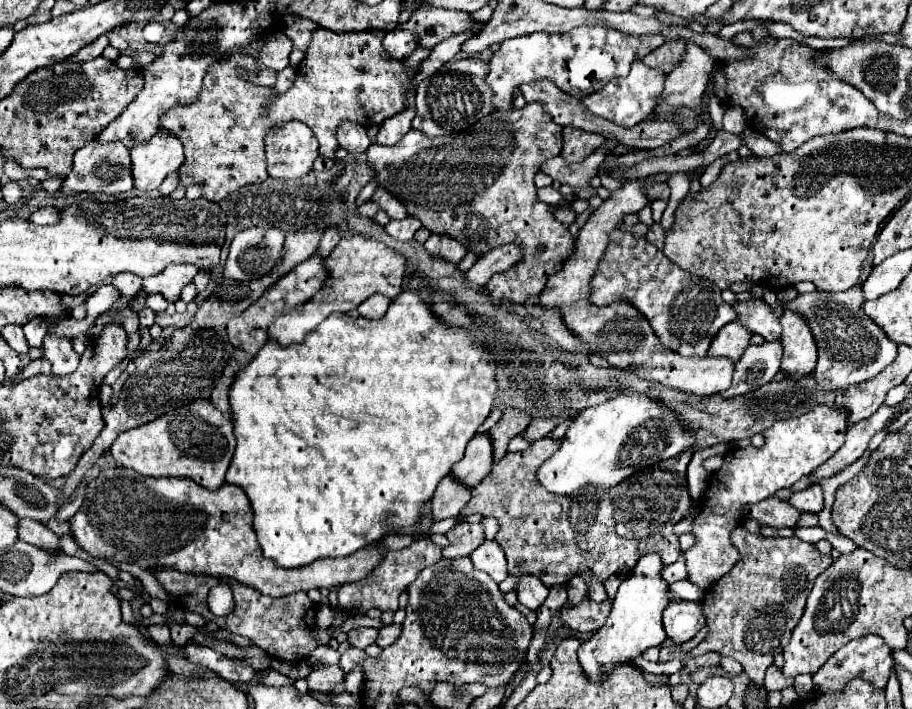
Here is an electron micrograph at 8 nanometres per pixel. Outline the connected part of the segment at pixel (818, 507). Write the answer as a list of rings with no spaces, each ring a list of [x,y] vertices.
[[[810,485],[802,491],[792,493],[792,497],[788,499],[788,503],[792,507],[796,507],[802,513],[820,513],[822,511],[822,489],[820,485]]]

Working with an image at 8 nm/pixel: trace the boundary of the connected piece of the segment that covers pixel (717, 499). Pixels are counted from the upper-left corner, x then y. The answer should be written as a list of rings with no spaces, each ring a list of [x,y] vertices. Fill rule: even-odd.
[[[818,405],[810,413],[798,417],[798,419],[778,421],[776,425],[772,425],[770,429],[766,429],[762,433],[764,435],[764,445],[762,447],[748,445],[744,449],[736,449],[734,453],[728,451],[724,455],[724,465],[710,477],[708,493],[702,499],[702,511],[694,519],[694,529],[692,531],[698,537],[698,541],[696,541],[694,547],[690,547],[684,553],[684,557],[686,557],[686,569],[688,569],[688,581],[690,583],[694,583],[702,591],[706,591],[706,589],[710,589],[710,585],[714,585],[714,581],[718,581],[724,573],[728,573],[734,567],[734,563],[738,561],[738,551],[730,545],[728,537],[730,537],[730,529],[734,529],[734,525],[738,525],[742,521],[742,507],[758,503],[758,501],[774,495],[780,489],[792,487],[798,479],[802,479],[804,475],[812,473],[822,463],[826,463],[844,445],[846,423],[848,423],[846,409],[832,409],[828,405]]]

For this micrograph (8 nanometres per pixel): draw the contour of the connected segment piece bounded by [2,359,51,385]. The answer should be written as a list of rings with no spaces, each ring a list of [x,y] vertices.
[[[44,359],[30,361],[30,365],[26,365],[26,367],[24,367],[24,371],[22,371],[22,373],[18,373],[18,377],[16,377],[16,379],[6,379],[2,385],[16,383],[16,381],[22,381],[22,379],[30,379],[30,377],[34,377],[34,375],[40,374],[51,374],[51,365],[48,363],[48,361],[44,361]]]

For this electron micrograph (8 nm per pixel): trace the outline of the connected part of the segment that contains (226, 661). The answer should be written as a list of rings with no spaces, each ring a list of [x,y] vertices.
[[[186,643],[186,657],[202,667],[208,667],[222,679],[230,683],[250,683],[256,677],[256,671],[252,665],[248,665],[242,659],[226,657],[210,647],[200,647],[194,643]]]

